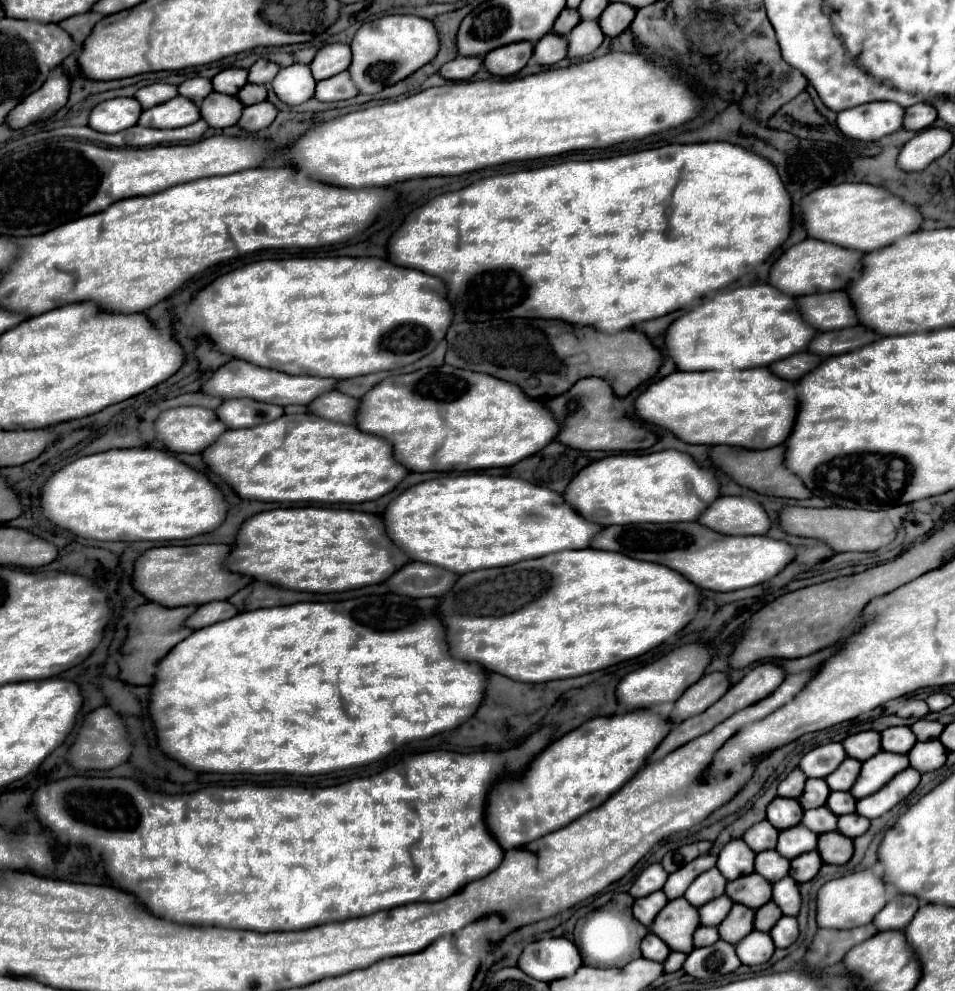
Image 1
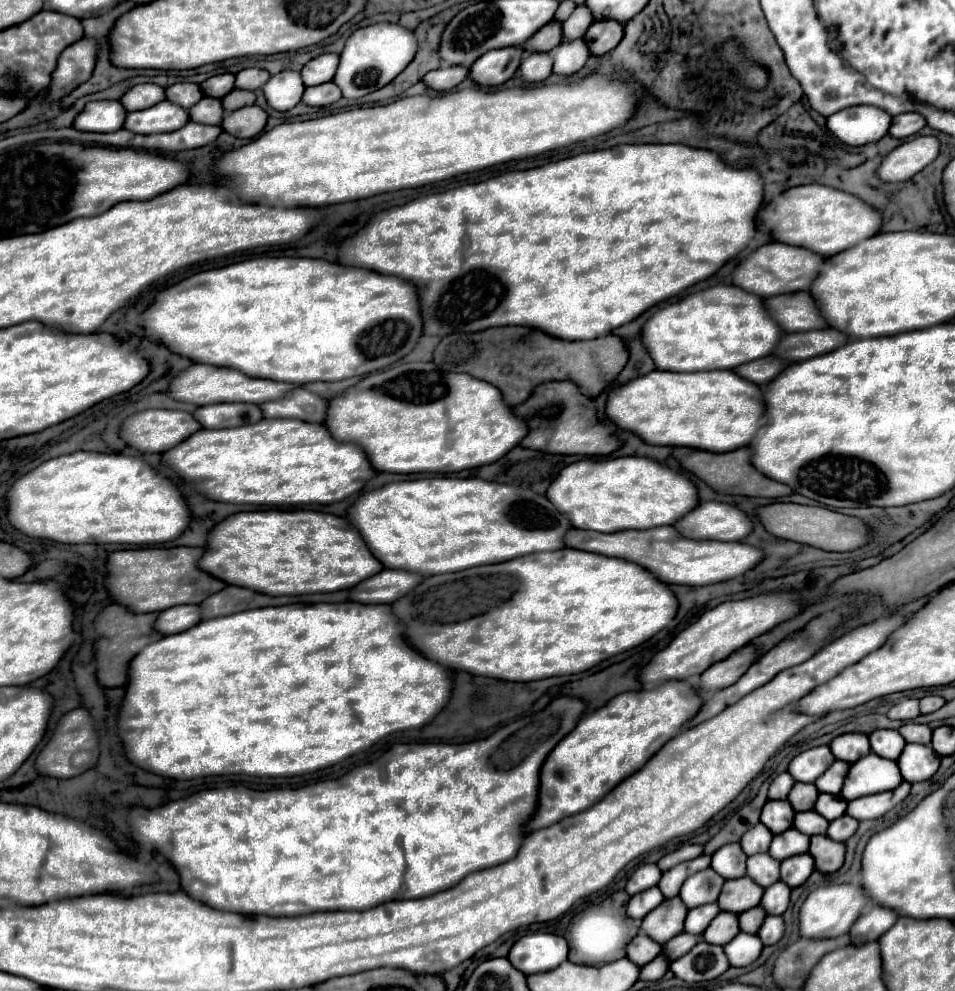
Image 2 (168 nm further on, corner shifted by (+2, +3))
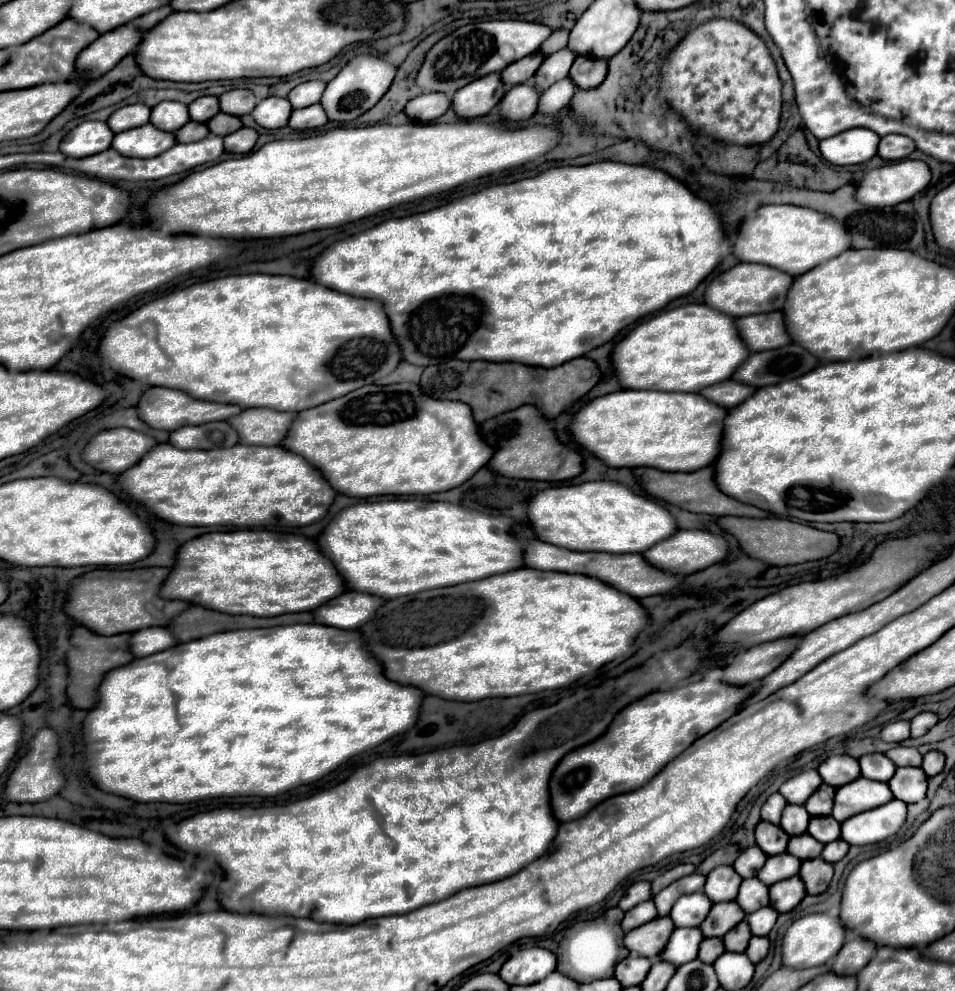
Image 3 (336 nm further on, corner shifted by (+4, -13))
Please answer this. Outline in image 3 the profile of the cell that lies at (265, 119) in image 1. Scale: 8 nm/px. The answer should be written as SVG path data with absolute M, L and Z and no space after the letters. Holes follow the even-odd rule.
M240 128L240 130L224 136L224 148L226 148L226 152L232 152L232 154L246 154L254 148L256 140L258 140L256 130Z

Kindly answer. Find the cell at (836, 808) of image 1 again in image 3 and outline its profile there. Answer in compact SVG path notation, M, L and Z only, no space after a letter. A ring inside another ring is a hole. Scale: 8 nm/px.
M814 816L808 824L808 834L816 836L822 844L840 838L840 824L832 816Z

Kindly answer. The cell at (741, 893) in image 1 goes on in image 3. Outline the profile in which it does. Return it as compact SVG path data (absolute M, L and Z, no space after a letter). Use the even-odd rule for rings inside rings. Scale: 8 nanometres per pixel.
M720 902L712 906L712 912L706 916L704 924L700 924L700 930L706 938L722 938L744 918L746 914L740 910L736 902Z

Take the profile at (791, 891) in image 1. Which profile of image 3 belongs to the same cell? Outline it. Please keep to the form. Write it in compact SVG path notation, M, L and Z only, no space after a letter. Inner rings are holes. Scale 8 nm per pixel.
M766 906L766 908L760 908L758 912L752 912L746 920L752 936L768 936L768 932L776 924L776 918L778 918L778 912L772 906Z

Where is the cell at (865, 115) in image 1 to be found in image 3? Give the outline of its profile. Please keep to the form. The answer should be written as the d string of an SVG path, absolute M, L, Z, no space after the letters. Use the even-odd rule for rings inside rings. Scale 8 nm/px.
M852 128L832 138L820 140L820 152L822 158L834 166L862 164L876 156L878 142L880 136L876 136L876 132L870 132L868 128Z

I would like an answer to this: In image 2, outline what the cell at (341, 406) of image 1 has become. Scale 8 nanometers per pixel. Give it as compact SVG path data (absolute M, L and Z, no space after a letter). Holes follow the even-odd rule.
M296 388L282 400L264 402L260 408L264 418L298 418L304 422L324 422L328 400L306 388Z

